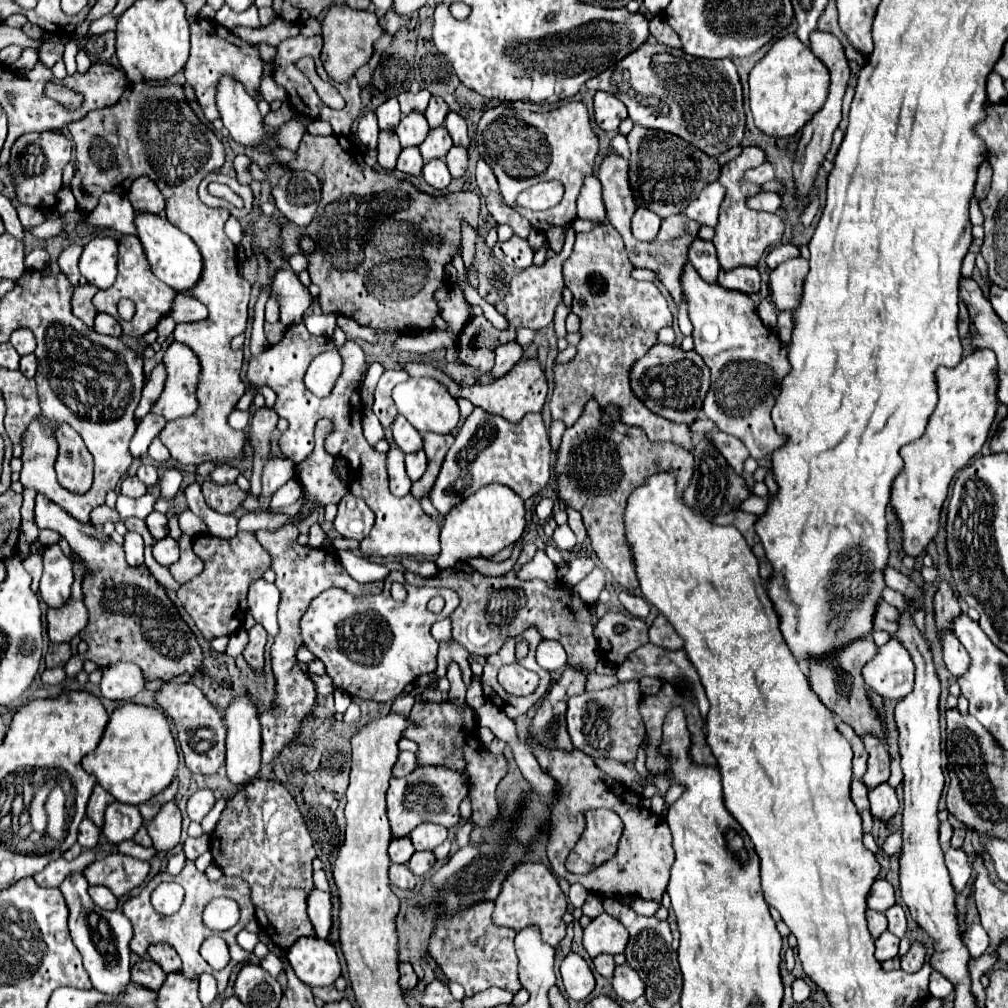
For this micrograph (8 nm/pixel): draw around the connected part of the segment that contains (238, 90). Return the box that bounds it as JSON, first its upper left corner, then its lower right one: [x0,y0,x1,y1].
[215,76,269,146]

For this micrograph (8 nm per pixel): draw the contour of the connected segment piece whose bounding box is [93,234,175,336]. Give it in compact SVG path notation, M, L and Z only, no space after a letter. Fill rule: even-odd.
M125 234L119 240L119 274L117 274L117 282L107 290L99 290L93 296L93 304L99 312L111 314L123 326L125 336L143 336L145 332L153 330L163 316L167 316L173 296L175 296L175 290L153 276L147 260L145 260L141 242L137 242L137 236ZM121 298L129 298L129 300L135 302L135 316L131 320L123 320L117 312L117 302Z

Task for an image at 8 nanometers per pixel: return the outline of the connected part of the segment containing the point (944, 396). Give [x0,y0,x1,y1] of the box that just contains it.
[891,350,997,556]

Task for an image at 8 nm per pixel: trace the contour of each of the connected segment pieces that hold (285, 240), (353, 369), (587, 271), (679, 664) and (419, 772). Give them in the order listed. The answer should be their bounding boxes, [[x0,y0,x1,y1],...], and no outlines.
[[279,132,479,332],[247,324,439,560],[549,222,693,452],[617,644,709,718],[387,766,467,836]]

